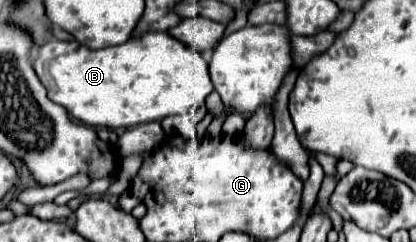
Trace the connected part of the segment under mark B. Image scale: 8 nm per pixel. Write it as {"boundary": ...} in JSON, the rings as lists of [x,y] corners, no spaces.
{"boundary":[[[146,32],[138,40],[130,38],[124,44],[102,50],[74,46],[74,42],[50,40],[38,50],[34,70],[46,86],[48,98],[52,102],[64,106],[76,120],[102,128],[130,128],[146,122],[160,122],[168,116],[184,116],[190,108],[206,106],[206,98],[214,92],[208,76],[208,62],[202,58],[202,54],[186,48],[186,44],[174,40],[166,32]]]}

